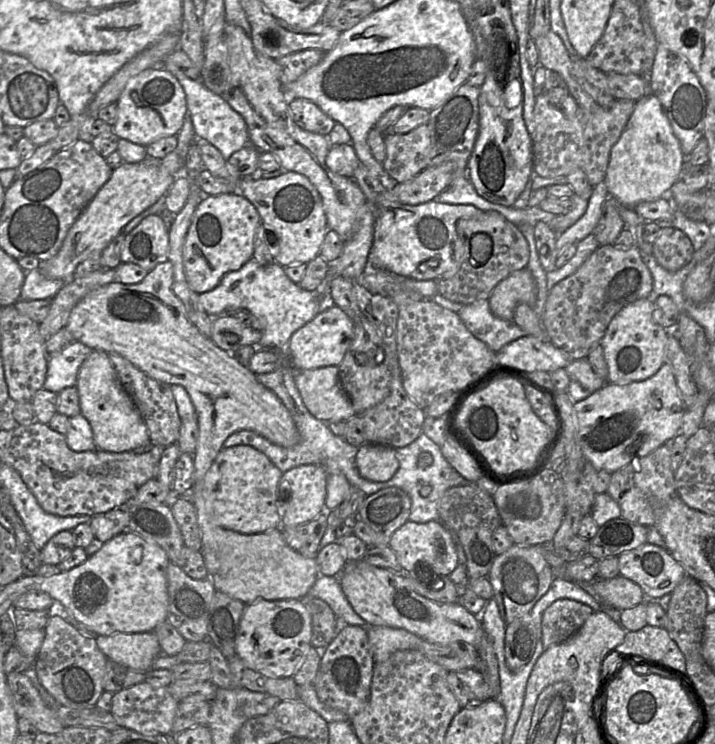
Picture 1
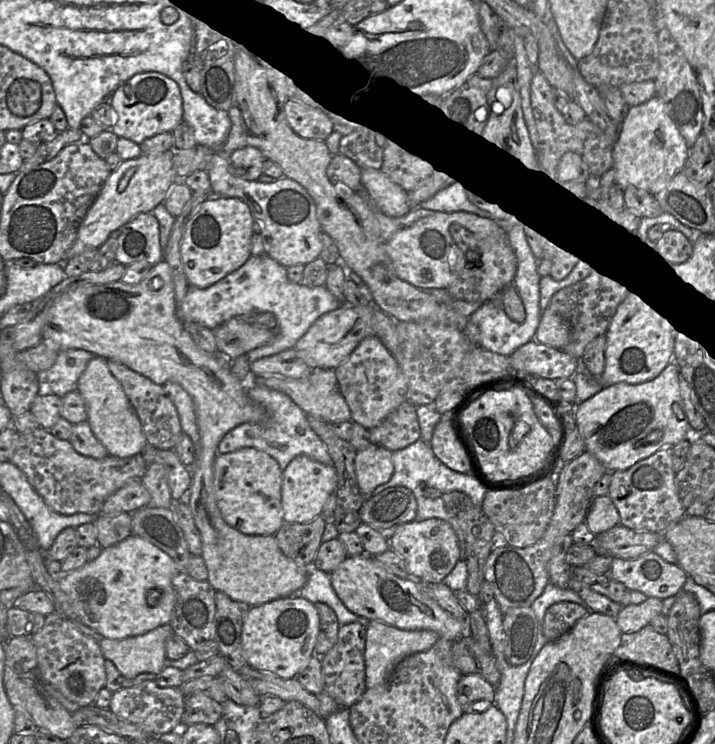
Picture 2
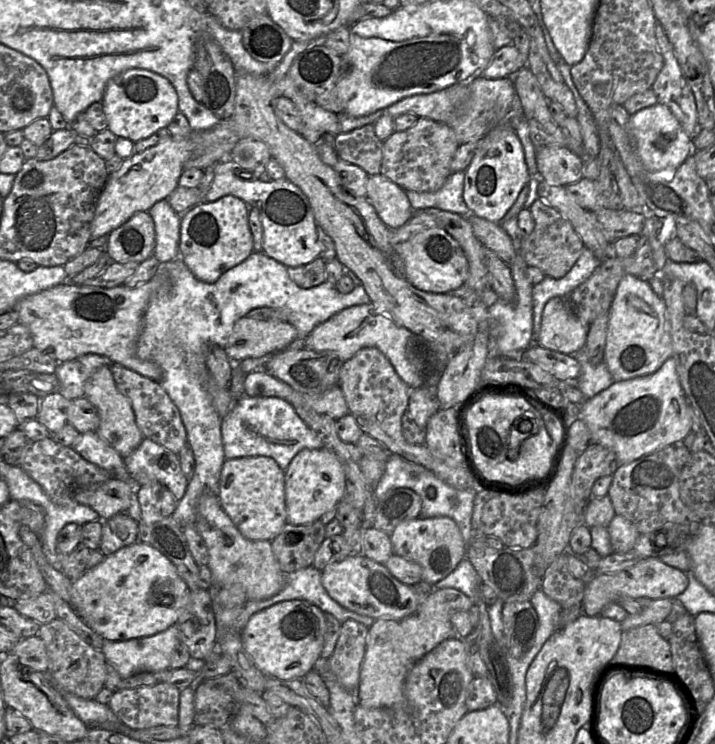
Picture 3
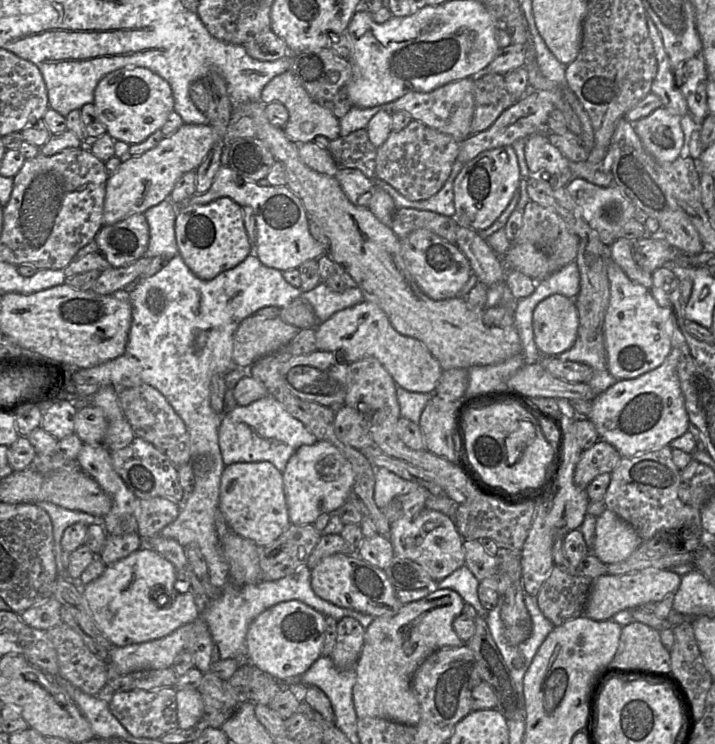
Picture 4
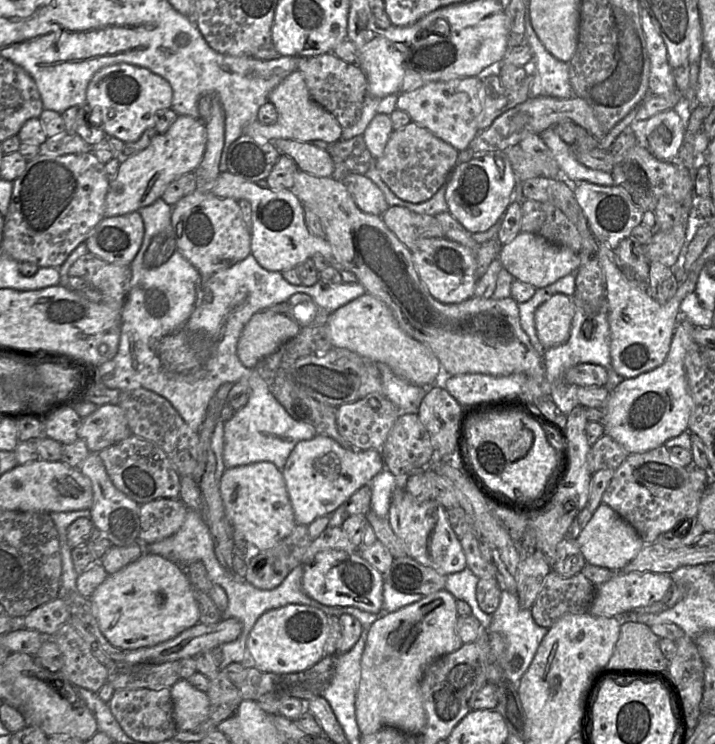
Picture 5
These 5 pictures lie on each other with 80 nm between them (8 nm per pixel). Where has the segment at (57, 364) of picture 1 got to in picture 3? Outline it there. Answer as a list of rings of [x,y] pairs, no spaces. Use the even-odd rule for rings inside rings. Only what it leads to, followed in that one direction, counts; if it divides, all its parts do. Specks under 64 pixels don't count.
[[[86,354],[71,361],[58,364],[54,375],[59,382],[58,392],[72,401],[84,397],[84,385],[90,376],[101,366],[113,363],[107,357],[97,354]]]

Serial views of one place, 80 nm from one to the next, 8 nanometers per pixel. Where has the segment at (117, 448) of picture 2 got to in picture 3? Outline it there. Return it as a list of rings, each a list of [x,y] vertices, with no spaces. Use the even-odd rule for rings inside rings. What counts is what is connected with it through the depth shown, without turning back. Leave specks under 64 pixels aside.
[[[108,365],[98,368],[84,385],[84,397],[96,408],[100,423],[96,433],[123,458],[131,454],[144,439],[138,428],[131,403],[117,389]]]

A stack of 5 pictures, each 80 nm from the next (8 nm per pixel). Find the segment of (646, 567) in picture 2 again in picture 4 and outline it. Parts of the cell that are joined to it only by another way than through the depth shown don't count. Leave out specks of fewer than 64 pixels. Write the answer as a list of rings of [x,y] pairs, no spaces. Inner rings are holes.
[[[646,568],[623,575],[604,574],[591,581],[585,615],[593,620],[608,620],[622,610],[631,610],[645,603],[658,603],[668,593],[675,593],[681,576],[670,569]]]

